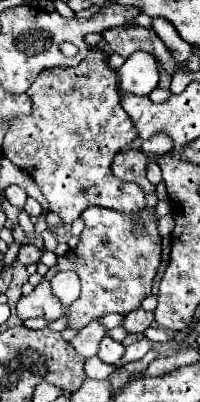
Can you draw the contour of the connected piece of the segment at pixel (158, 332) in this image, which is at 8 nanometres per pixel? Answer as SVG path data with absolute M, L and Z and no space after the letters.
M149 327L143 335L145 335L149 341L153 341L153 343L165 343L165 341L171 339L171 337L169 337L163 329L159 329L159 327Z

